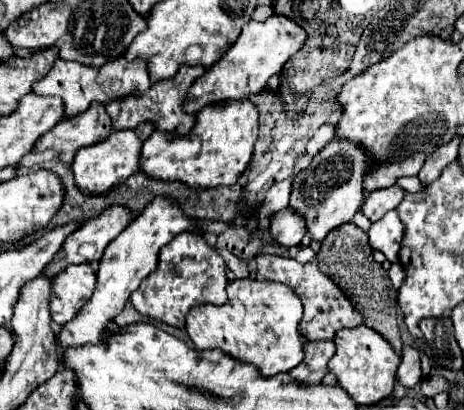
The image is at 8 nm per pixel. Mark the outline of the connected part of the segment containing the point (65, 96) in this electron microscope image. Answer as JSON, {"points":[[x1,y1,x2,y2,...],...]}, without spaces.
{"points":[[121,55,121,57,109,61,101,67,85,67,81,63,57,59,53,69,41,81,37,81,33,85,33,91,37,95,57,95,57,97,61,97,65,101,65,115,73,117,77,113,83,113,93,101,109,103,113,99,143,93,145,89,149,89,149,85,151,85,151,79,149,79,145,59,127,61,125,55]]}

